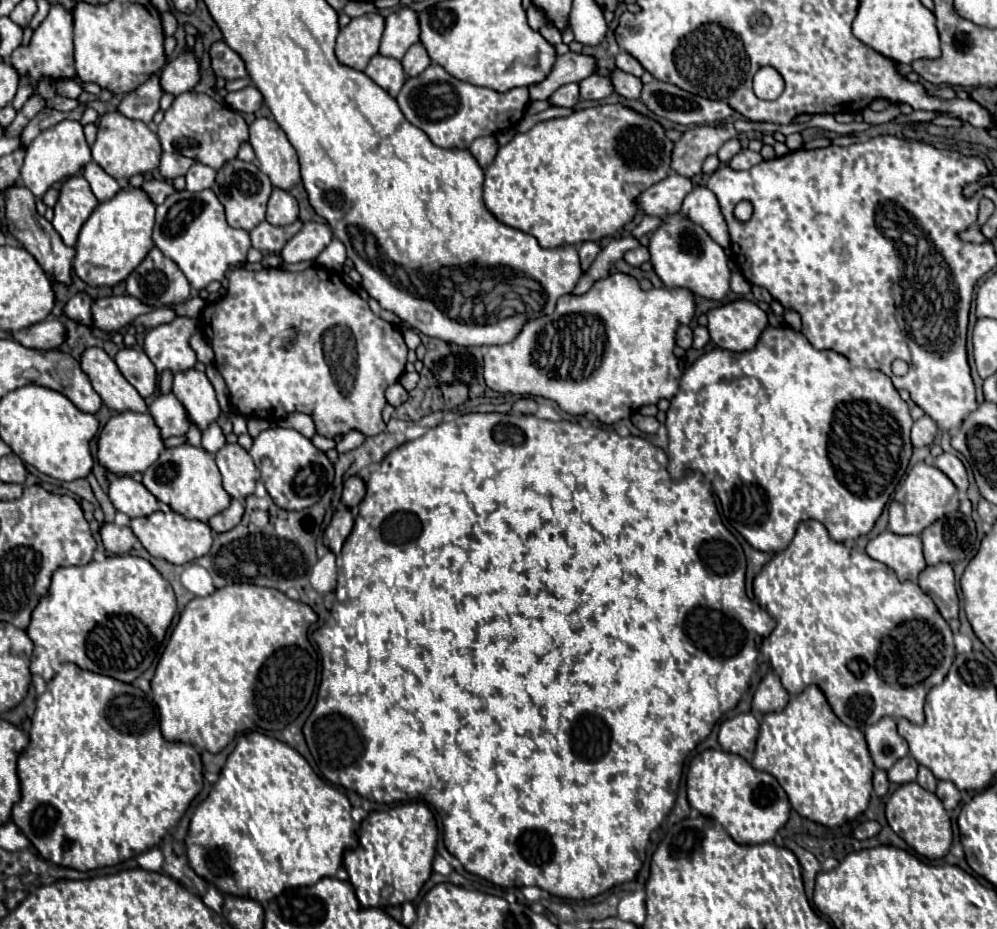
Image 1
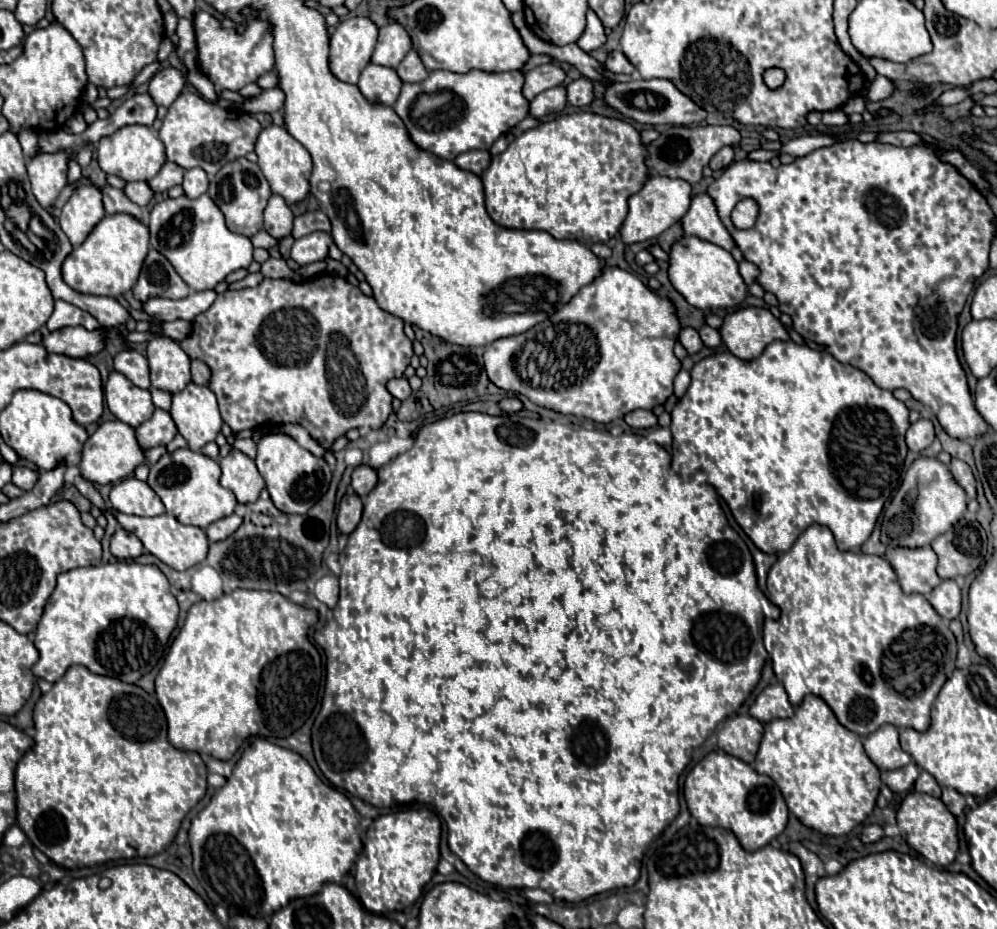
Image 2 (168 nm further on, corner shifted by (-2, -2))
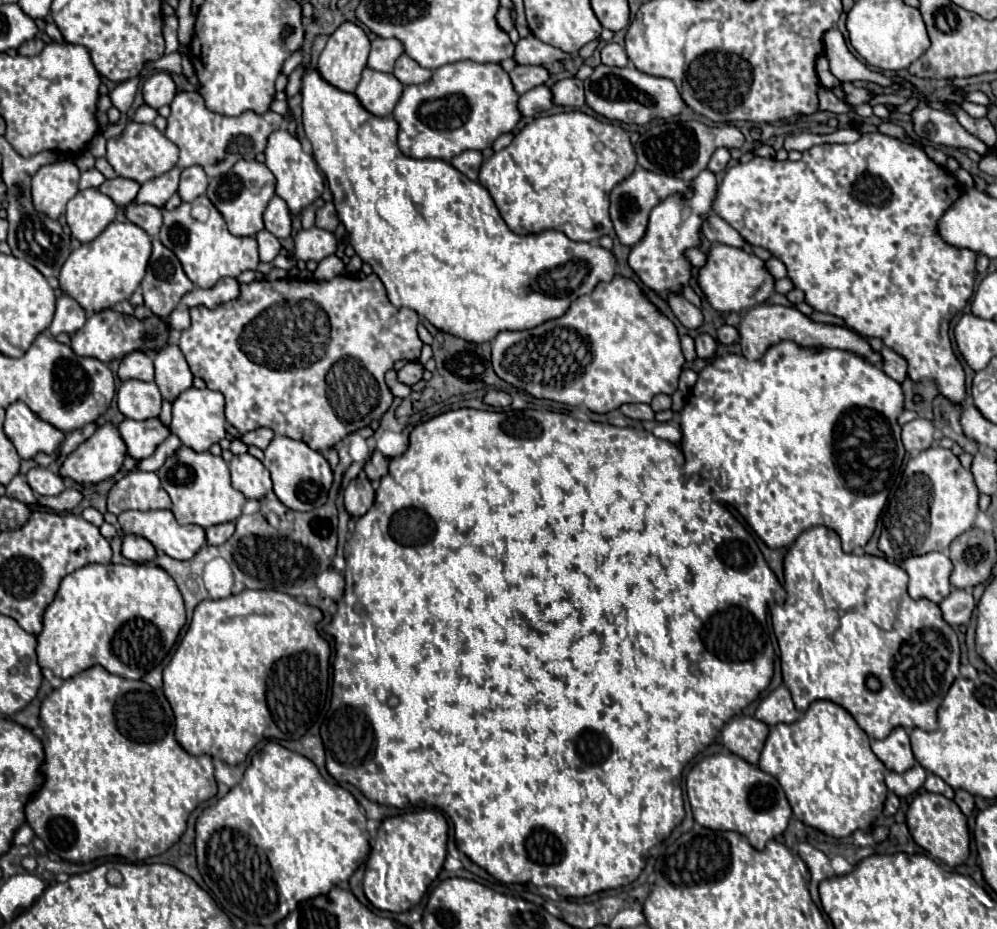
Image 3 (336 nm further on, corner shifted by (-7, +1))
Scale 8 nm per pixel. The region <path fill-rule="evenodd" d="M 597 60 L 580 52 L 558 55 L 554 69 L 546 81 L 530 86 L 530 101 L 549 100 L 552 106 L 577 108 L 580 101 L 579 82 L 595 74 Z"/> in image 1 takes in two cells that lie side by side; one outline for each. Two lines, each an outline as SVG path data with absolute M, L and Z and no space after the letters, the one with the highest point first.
M572 51L558 55L554 69L551 70L546 81L530 86L528 89L530 101L548 100L561 86L579 83L595 74L595 70L597 70L597 60L593 56Z
M569 83L561 86L548 99L552 106L577 108L580 101L580 89L578 83Z

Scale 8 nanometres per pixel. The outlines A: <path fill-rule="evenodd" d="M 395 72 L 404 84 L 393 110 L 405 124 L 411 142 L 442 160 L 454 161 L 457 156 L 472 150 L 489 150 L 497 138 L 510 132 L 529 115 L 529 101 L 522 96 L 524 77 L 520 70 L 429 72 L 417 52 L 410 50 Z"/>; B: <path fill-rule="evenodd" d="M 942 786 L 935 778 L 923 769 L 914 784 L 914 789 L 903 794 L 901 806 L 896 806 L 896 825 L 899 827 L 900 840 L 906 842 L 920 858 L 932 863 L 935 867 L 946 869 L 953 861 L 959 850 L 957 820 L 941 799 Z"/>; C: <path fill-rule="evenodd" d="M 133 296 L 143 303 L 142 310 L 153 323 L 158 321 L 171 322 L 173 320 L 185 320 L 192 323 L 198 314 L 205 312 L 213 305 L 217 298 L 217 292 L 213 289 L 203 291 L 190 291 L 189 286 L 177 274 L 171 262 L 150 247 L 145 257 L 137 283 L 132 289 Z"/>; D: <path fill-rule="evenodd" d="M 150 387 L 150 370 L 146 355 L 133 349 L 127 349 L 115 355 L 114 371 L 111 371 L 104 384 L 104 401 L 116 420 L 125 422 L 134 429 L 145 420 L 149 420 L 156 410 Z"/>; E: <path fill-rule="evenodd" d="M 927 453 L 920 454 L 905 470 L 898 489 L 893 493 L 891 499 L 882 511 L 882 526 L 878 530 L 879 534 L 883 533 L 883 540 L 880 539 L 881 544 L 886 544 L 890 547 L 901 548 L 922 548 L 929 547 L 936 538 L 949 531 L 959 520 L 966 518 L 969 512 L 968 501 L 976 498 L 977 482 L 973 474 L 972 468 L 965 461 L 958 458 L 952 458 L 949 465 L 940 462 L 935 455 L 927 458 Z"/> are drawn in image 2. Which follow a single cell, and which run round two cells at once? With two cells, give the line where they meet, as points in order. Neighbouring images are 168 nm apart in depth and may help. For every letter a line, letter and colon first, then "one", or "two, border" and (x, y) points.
A: two, border (430, 73), (420, 81), (404, 83)
B: two, border (913, 790), (928, 793), (939, 799)
C: two, border (189, 290), (185, 297), (170, 298), (156, 296), (149, 298), (143, 303)
D: two, border (114, 371), (119, 371), (138, 387), (149, 389)
E: two, border (948, 465), (954, 479), (964, 489), (969, 499)

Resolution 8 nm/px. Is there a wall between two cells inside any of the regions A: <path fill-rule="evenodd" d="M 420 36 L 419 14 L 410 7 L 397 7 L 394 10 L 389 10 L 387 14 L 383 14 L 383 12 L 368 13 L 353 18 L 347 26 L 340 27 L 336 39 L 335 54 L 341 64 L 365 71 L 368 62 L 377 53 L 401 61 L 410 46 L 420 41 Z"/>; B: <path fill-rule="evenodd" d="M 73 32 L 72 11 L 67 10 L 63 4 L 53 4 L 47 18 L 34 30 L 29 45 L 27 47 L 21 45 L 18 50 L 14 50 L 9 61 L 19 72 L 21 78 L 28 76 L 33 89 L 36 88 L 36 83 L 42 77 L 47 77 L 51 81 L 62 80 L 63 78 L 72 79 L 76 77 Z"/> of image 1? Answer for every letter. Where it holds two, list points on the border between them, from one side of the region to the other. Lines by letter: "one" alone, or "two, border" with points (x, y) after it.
A: two, border (385, 14), (384, 30), (380, 37), (378, 52)
B: one

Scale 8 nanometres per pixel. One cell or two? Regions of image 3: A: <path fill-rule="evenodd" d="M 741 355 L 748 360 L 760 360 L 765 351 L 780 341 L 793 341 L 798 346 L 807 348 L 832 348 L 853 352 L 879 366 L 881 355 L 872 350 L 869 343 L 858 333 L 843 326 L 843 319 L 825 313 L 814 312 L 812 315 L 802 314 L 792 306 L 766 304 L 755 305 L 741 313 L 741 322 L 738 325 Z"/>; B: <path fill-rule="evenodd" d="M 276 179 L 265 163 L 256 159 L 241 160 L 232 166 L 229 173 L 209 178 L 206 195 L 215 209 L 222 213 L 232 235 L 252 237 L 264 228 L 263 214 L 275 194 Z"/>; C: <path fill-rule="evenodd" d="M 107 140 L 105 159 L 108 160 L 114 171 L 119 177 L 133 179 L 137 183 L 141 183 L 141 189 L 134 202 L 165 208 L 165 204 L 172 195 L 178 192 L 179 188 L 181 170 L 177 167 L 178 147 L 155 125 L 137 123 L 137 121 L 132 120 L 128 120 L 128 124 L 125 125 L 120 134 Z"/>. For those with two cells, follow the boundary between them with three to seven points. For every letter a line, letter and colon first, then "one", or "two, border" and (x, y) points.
A: two, border (807, 317), (813, 321), (842, 326)
B: one
C: two, border (176, 166), (172, 166), (166, 172), (149, 178), (141, 184)

